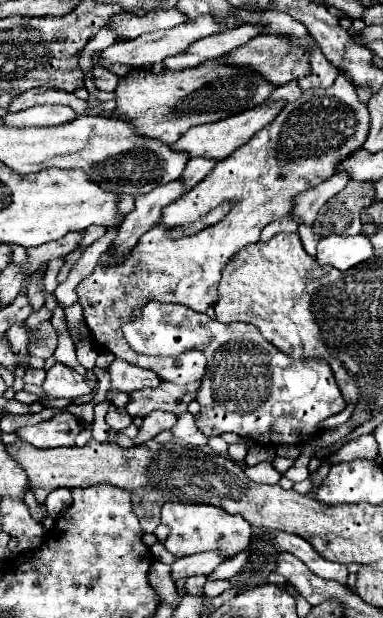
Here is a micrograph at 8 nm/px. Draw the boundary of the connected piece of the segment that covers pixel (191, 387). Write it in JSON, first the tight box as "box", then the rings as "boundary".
{"box":[126,382,200,418],"boundary":[[[162,382],[158,388],[142,388],[130,394],[130,400],[126,404],[126,412],[136,418],[144,418],[154,410],[166,410],[176,416],[186,412],[186,406],[190,400],[196,398],[196,390],[200,388],[200,382],[192,382],[188,386],[178,386],[170,382]]]}

